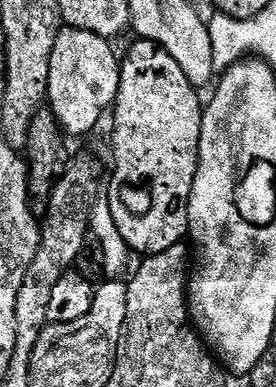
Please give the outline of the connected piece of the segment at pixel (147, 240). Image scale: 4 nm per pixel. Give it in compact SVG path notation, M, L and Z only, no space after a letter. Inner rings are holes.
M137 38L136 44L128 51L128 56L123 56L120 64L120 88L116 94L114 104L114 114L112 119L112 151L116 154L116 172L112 175L112 195L107 196L110 213L114 215L114 222L117 225L118 232L125 238L126 245L140 257L149 255L157 255L166 249L170 249L174 245L185 242L188 235L188 202L190 201L190 193L194 185L194 177L196 170L200 164L200 134L202 133L202 99L198 96L197 88L192 86L191 81L186 77L186 73L182 73L182 68L178 65L178 61L174 61L174 57L170 57L170 53L166 53L154 41L149 39Z

